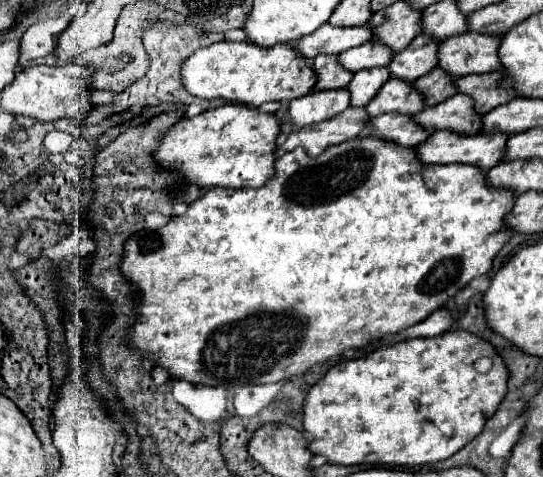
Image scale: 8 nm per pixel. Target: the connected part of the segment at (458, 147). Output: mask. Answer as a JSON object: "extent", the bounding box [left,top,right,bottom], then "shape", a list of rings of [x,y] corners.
{"extent":[415,131,507,171],"shape":[[[433,131],[423,143],[419,143],[415,147],[415,153],[417,153],[417,159],[419,159],[421,165],[465,163],[465,165],[479,167],[481,171],[489,171],[491,167],[495,167],[501,161],[505,141],[507,141],[507,135],[471,135],[471,137],[463,137],[463,135],[451,135],[451,131]]]}

